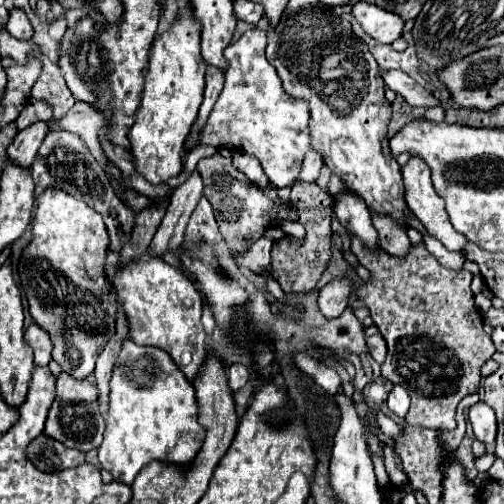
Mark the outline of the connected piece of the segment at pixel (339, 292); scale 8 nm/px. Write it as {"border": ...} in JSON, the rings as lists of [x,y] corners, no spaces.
{"border":[[[331,281],[319,291],[319,311],[325,319],[337,319],[349,307],[349,281]]]}

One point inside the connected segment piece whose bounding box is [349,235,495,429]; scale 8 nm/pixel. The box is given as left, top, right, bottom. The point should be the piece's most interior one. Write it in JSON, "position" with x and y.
{"position":[437,358]}

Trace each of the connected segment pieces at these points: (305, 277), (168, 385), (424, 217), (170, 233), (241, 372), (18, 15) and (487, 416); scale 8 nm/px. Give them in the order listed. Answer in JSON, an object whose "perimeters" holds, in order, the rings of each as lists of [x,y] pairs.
{"perimeters":[[[[293,183],[291,201],[299,209],[299,223],[307,235],[303,241],[277,241],[273,247],[273,271],[271,275],[279,281],[285,293],[307,293],[311,291],[331,259],[331,215],[333,199],[317,183]]],[[[125,339],[109,387],[107,427],[99,447],[99,461],[115,481],[131,485],[137,473],[151,461],[191,467],[205,439],[205,429],[197,421],[199,407],[193,385],[181,375],[169,353],[157,347],[139,347]]],[[[411,157],[405,165],[401,165],[401,175],[403,175],[403,183],[405,183],[405,201],[409,205],[409,211],[427,227],[427,231],[437,237],[449,251],[461,251],[463,245],[467,243],[467,239],[457,233],[449,221],[449,215],[445,211],[445,201],[435,193],[433,183],[431,183],[431,171],[429,165],[423,159]]],[[[193,171],[189,175],[189,179],[185,183],[181,183],[171,195],[167,213],[147,249],[147,253],[151,257],[159,257],[163,253],[173,253],[179,249],[179,245],[183,243],[187,221],[189,221],[193,209],[197,207],[201,195],[203,195],[203,183],[201,183],[199,173]]],[[[231,365],[229,367],[229,387],[231,391],[239,391],[249,381],[249,367],[247,365]]],[[[13,9],[9,13],[9,21],[7,21],[7,31],[9,35],[13,35],[15,39],[21,39],[21,41],[29,41],[33,37],[33,27],[27,19],[27,15],[21,11],[21,9]]],[[[479,401],[469,407],[467,415],[473,425],[475,437],[479,441],[483,441],[489,449],[493,449],[495,435],[497,435],[497,421],[495,421],[495,413],[489,409],[489,405],[485,401]]]]}

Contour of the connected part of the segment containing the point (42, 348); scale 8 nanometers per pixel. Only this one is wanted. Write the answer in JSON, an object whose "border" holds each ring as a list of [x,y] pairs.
{"border":[[[31,323],[27,329],[25,329],[25,341],[31,345],[33,353],[35,353],[35,365],[49,365],[51,361],[51,339],[49,339],[49,333],[45,329],[41,329],[37,323]]]}

